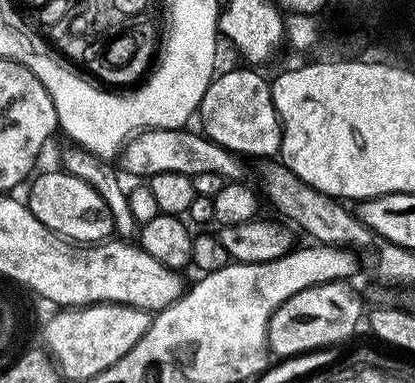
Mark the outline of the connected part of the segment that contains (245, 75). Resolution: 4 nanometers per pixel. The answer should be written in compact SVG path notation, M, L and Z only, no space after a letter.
M242 66L246 68L234 68L231 72L222 72L219 71L217 75L215 75L214 79L211 80L210 85L208 86L208 90L204 94L204 98L202 99L202 107L200 109L200 117L202 116L202 125L200 125L201 131L205 133L205 135L209 136L210 139L214 140L220 146L224 146L229 150L229 152L237 154L239 157L247 158L246 156L270 156L266 158L274 158L279 155L281 146L282 146L282 122L278 119L278 111L276 110L276 106L274 105L274 99L272 98L272 94L270 93L271 81L269 79L265 80L264 77L261 76L261 71L255 70L250 66Z

